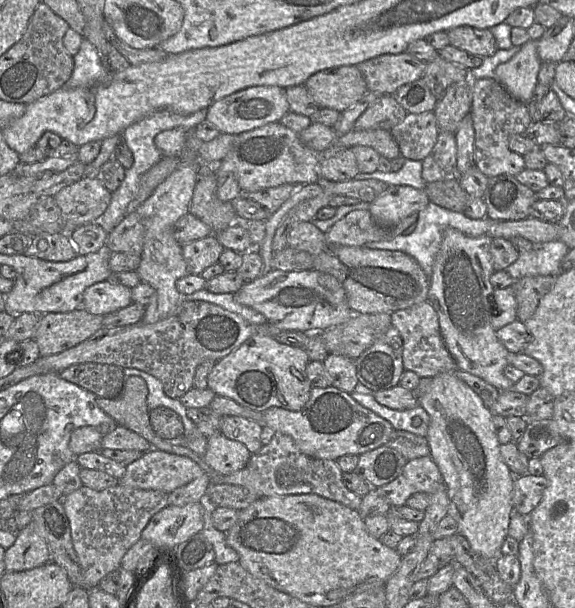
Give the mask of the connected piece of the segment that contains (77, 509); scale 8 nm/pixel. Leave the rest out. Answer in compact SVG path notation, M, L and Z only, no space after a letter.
M120 483L101 491L83 485L63 496L62 504L81 568L81 584L74 586L92 589L98 587L105 575L120 568L122 558L142 538L142 532L150 519L168 506L168 493L133 488Z

